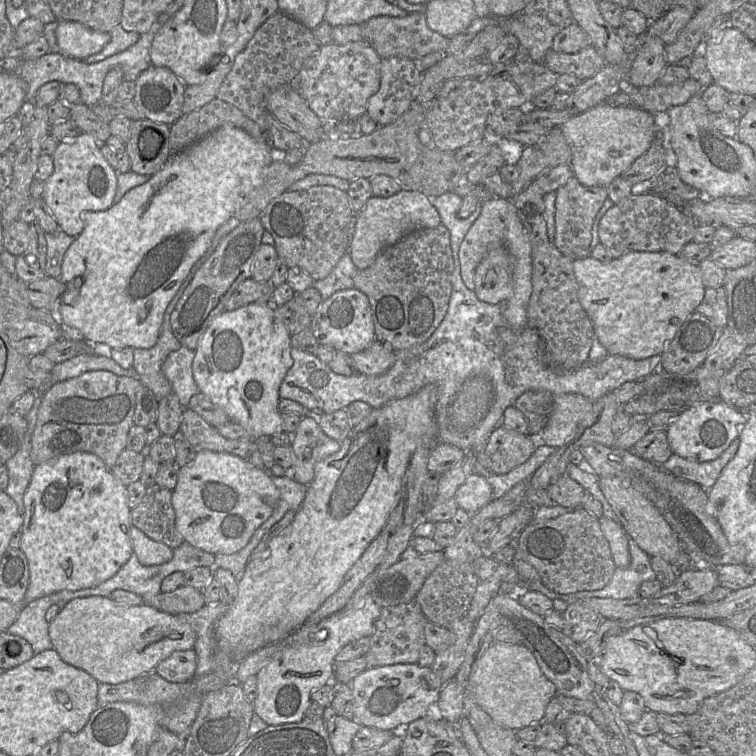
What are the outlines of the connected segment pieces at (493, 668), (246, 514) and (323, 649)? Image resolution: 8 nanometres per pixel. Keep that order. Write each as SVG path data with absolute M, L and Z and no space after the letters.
M493 642L473 664L467 689L494 724L516 731L543 722L550 700L558 695L543 674L532 652L522 644Z
M202 450L196 453L192 461L179 468L177 485L172 490L171 503L175 511L176 529L183 537L185 542L214 555L231 555L244 548L250 541L255 531L271 517L277 505L279 497L279 490L275 486L273 480L263 470L253 466L249 462L244 461L241 457L233 454Z
M367 594L355 608L342 611L313 625L313 642L297 646L285 645L258 671L257 696L252 702L254 713L268 725L300 722L306 716L313 689L334 679L335 657L348 643L370 637L381 608L371 594Z

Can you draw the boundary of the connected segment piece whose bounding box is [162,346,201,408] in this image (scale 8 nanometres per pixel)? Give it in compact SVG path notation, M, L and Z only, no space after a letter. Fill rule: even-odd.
M182 346L177 351L171 352L162 366L163 374L171 384L172 391L185 408L193 395L201 393L192 372L194 356L193 350Z

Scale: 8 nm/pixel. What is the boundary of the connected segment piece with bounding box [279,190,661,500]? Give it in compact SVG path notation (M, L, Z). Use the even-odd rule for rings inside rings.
M448 191L436 197L428 197L432 205L438 211L441 224L450 233L451 249L454 260L454 269L451 275L452 292L447 312L433 332L422 344L397 351L393 365L378 376L366 376L355 373L352 376L343 376L333 372L329 365L323 363L316 355L291 348L293 365L288 370L279 388L279 397L298 402L310 412L310 416L320 417L336 410L346 409L351 403L361 401L369 404L372 408L379 408L389 401L402 399L418 392L427 384L434 384L438 389L438 399L435 406L435 421L438 428L438 442L452 444L465 452L473 452L477 457L475 473L486 478L492 486L492 499L499 499L516 484L529 478L558 448L540 445L536 447L531 457L523 464L517 466L507 474L494 474L478 462L478 455L484 452L489 436L495 428L501 426L501 420L506 408L513 406L515 401L524 392L529 390L544 390L553 397L561 394L581 394L592 402L597 401L603 395L613 392L623 383L643 380L647 376L660 370L661 354L654 355L642 360L635 360L620 355L608 354L599 363L591 363L589 360L575 370L557 372L546 364L544 343L540 335L529 326L522 330L511 329L502 314L502 305L489 304L480 301L473 290L470 290L463 282L460 274L458 251L468 230L480 213L479 207L466 218L459 218L458 211L462 204L462 197L455 192Z

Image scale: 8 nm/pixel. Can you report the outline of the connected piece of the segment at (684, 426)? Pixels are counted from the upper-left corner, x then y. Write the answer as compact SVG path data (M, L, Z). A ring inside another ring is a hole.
M722 400L696 402L683 410L666 430L673 453L694 461L705 462L718 458L738 438L747 422L747 414Z

